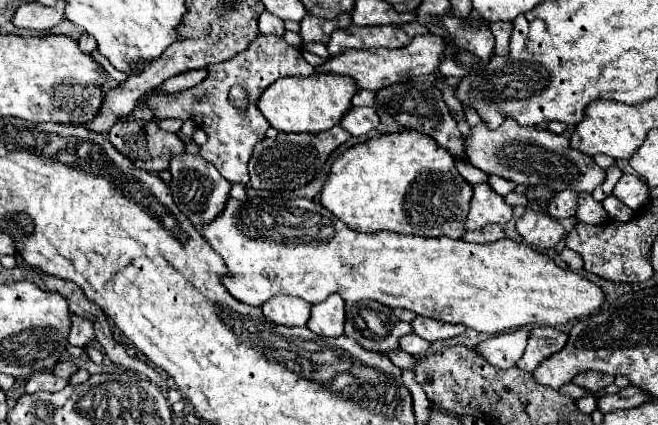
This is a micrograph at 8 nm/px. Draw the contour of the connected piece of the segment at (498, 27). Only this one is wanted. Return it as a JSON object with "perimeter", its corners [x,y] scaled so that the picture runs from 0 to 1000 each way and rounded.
{"perimeter":[[[748,52],[745,71],[754,89],[754,127],[766,132],[775,122],[772,99],[775,99],[775,80],[778,80],[778,52]]]}

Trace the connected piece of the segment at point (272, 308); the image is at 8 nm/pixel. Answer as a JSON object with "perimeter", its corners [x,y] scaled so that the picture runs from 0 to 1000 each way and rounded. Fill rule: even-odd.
{"perimeter":[[[422,696],[410,711],[401,711],[398,729],[404,748],[410,748],[410,758],[429,767],[465,767],[471,748],[471,715],[459,701]]]}

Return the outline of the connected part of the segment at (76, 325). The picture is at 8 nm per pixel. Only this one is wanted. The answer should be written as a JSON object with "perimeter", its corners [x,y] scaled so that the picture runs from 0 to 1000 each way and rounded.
{"perimeter":[[[109,744],[109,776],[103,791],[103,805],[109,814],[134,814],[140,800],[146,795],[146,776],[143,776],[143,758],[122,748],[122,744]]]}

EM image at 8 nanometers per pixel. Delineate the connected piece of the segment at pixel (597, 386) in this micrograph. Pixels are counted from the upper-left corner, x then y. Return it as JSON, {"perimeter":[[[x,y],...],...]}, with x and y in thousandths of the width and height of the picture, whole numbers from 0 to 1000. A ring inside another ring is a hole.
{"perimeter":[[[888,875],[888,880],[875,885],[875,889],[869,889],[869,904],[888,913],[894,927],[906,927],[906,922],[912,922],[915,913],[921,913],[930,899],[933,899],[933,885],[912,880],[912,875]]]}

